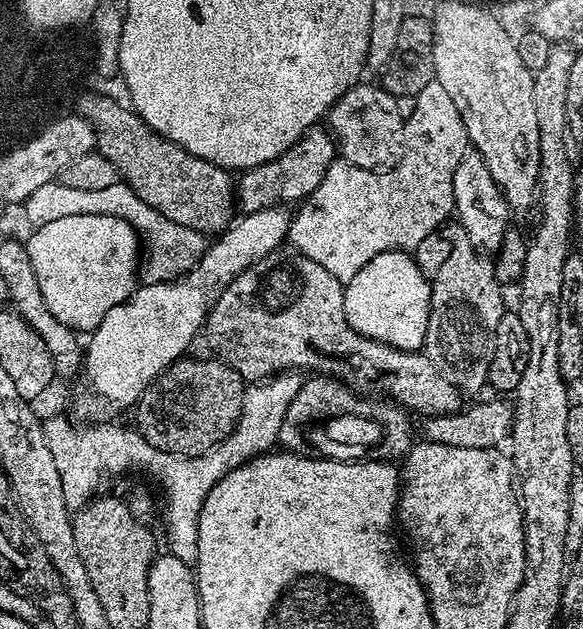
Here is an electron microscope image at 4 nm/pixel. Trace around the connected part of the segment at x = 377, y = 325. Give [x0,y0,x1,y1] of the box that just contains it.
[344,251,431,351]

